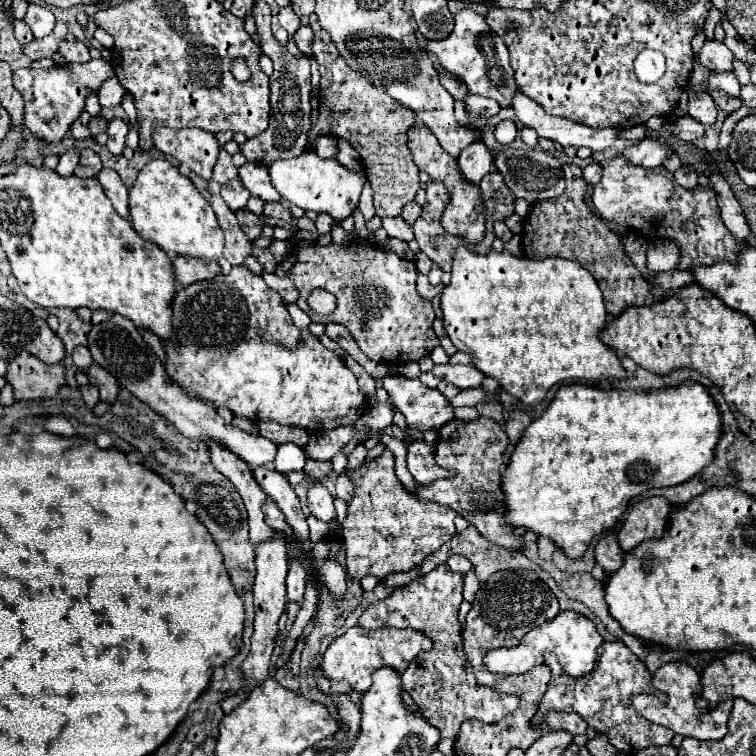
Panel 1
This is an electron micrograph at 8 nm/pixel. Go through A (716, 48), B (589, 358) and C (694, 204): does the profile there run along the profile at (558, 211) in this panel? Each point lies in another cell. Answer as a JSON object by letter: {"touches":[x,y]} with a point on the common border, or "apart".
{"A":"apart","B":{"touches":[584,268]},"C":{"touches":[602,217]}}

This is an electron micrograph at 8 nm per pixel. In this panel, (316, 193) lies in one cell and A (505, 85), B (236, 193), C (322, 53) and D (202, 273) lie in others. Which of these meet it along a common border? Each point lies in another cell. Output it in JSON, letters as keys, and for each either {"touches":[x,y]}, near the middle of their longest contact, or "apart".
{"A":"apart","B":"apart","C":{"touches":[365,174]},"D":"apart"}

